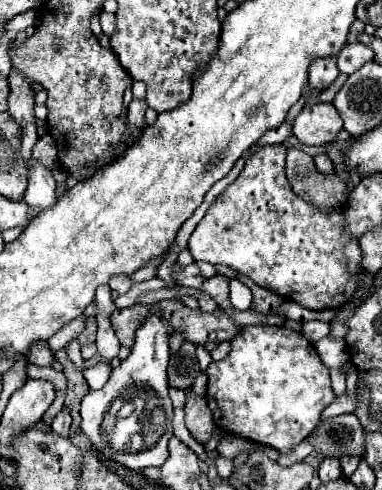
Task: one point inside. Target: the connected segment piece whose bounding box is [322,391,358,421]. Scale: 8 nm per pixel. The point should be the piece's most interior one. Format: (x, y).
(344, 404)

